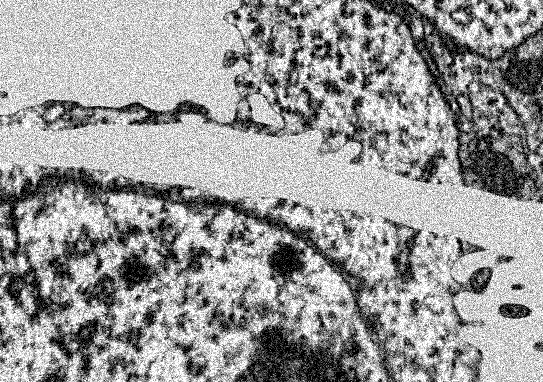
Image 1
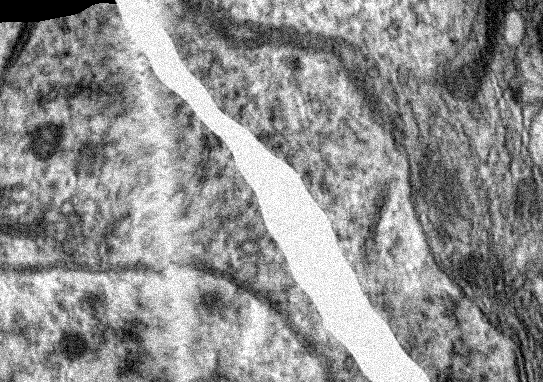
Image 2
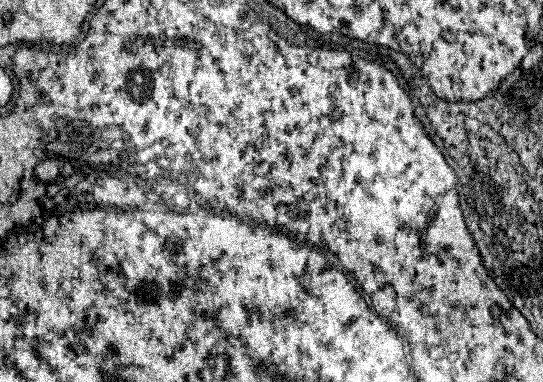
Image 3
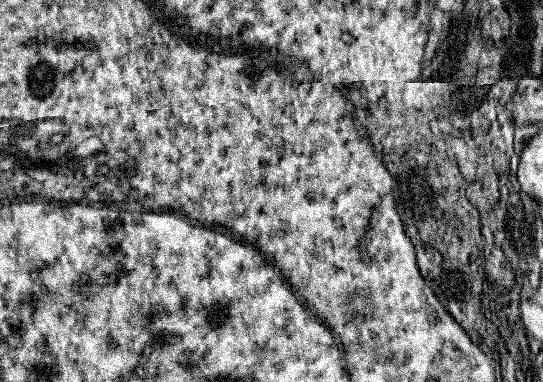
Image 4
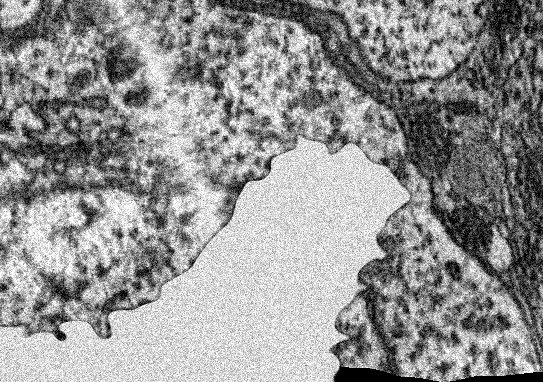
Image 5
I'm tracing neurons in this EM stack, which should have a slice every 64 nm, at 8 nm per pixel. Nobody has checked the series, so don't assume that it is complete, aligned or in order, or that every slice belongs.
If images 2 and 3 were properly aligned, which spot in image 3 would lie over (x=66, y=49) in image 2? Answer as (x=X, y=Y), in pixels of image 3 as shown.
(x=150, y=0)

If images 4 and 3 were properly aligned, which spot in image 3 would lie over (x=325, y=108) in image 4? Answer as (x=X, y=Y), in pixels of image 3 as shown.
(x=385, y=107)

